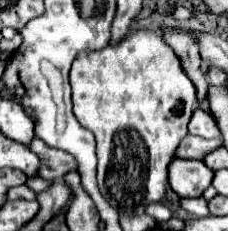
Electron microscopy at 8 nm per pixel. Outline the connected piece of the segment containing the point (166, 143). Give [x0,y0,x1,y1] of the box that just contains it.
[70,31,198,215]

